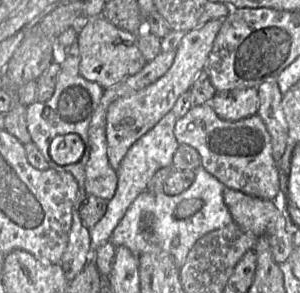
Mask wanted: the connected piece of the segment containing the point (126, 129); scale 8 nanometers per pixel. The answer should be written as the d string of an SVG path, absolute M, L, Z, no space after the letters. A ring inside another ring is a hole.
M221 19L210 20L203 26L186 32L176 50L172 66L161 78L111 103L106 116L106 138L109 162L116 171L130 147L172 111L181 94L191 89L197 76L205 67L222 22Z

